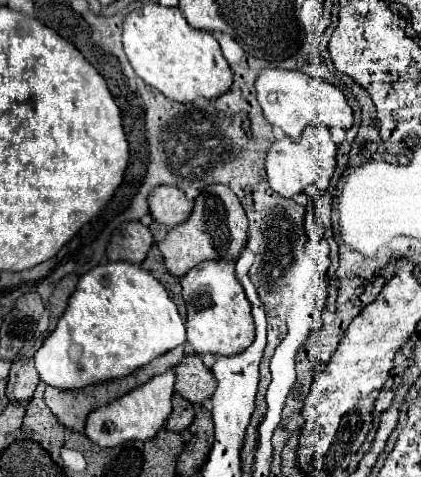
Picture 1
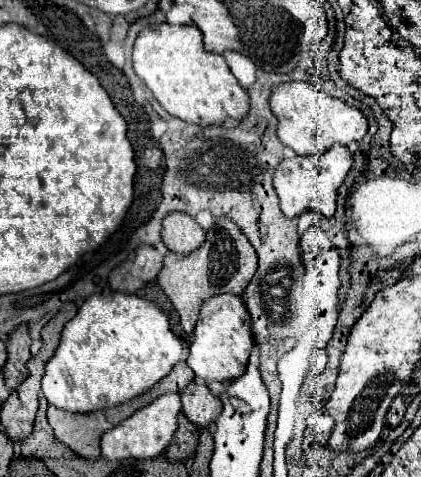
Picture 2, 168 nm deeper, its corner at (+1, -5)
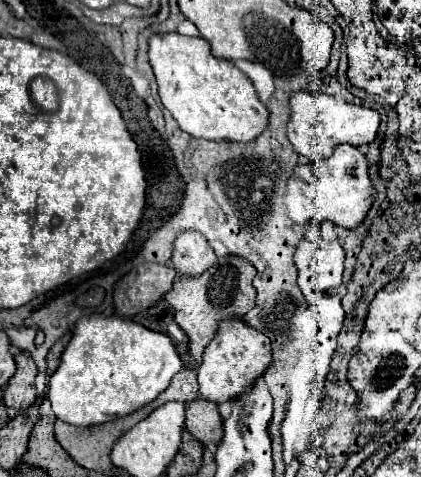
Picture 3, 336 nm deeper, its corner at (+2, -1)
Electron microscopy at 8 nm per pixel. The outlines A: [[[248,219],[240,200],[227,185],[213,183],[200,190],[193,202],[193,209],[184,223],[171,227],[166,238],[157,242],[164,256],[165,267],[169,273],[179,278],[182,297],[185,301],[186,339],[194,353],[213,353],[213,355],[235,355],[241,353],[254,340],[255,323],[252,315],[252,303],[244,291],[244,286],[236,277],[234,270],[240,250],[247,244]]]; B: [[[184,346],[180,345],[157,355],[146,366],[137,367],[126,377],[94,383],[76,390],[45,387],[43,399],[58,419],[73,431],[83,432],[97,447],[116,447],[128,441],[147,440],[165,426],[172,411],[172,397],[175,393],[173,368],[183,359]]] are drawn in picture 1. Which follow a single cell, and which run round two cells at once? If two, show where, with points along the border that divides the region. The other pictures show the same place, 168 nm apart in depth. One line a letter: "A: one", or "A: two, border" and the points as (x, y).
A: two, border (235, 262), (228, 258), (204, 259), (179, 278)
B: two, border (172, 369), (154, 374), (141, 385), (90, 410), (84, 419), (83, 432)

